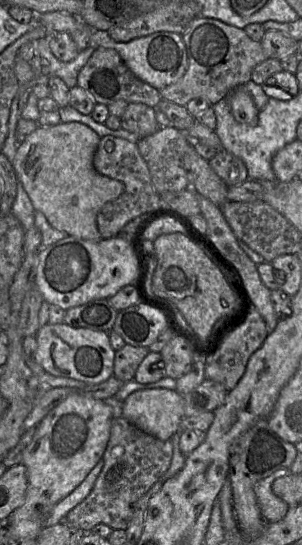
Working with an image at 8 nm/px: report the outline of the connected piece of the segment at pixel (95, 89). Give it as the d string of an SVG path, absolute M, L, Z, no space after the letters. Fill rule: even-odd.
M98 47L80 70L77 86L88 91L96 101L109 105L124 100L128 103L143 103L154 108L161 101L160 90L137 78L114 49Z

